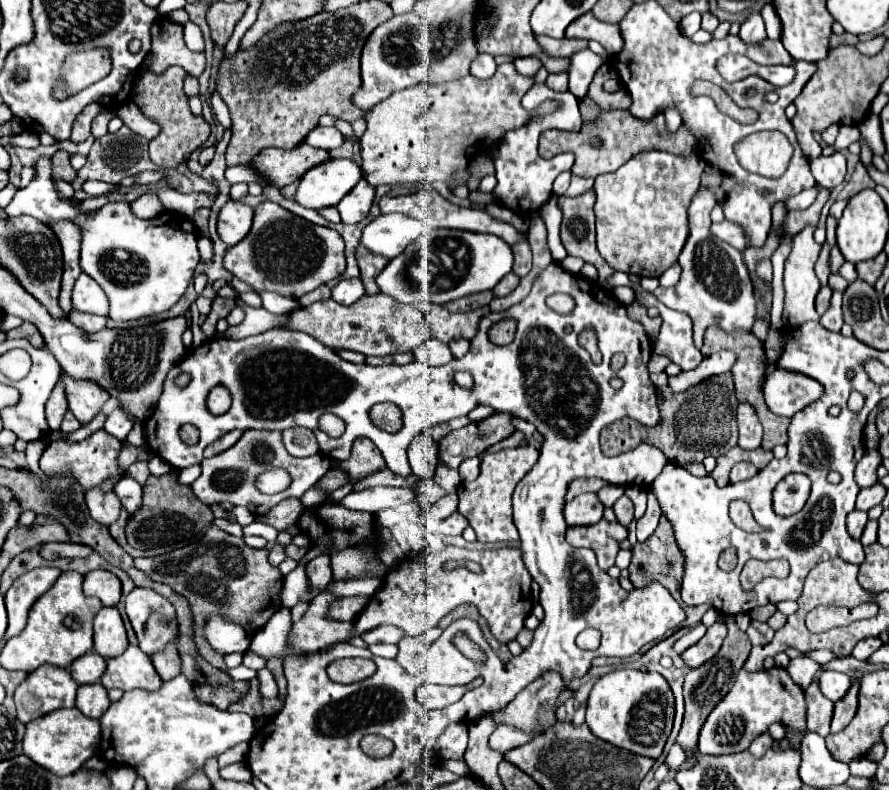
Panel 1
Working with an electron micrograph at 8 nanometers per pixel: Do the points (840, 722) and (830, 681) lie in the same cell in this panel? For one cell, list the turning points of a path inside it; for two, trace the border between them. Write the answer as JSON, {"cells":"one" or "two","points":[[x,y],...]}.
{"cells":"two","points":[[834,703],[845,697],[854,681]]}

